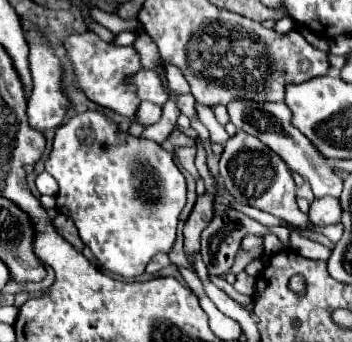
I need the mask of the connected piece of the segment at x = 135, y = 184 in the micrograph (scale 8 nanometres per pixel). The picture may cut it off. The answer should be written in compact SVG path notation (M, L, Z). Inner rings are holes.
M85 111L57 127L53 149L45 161L45 171L59 183L59 191L55 195L57 211L75 221L83 245L91 249L95 259L107 271L123 277L137 277L145 273L147 263L157 253L169 253L173 249L179 213L185 207L185 177L177 169L173 155L159 143L119 133L119 127L107 115Z

